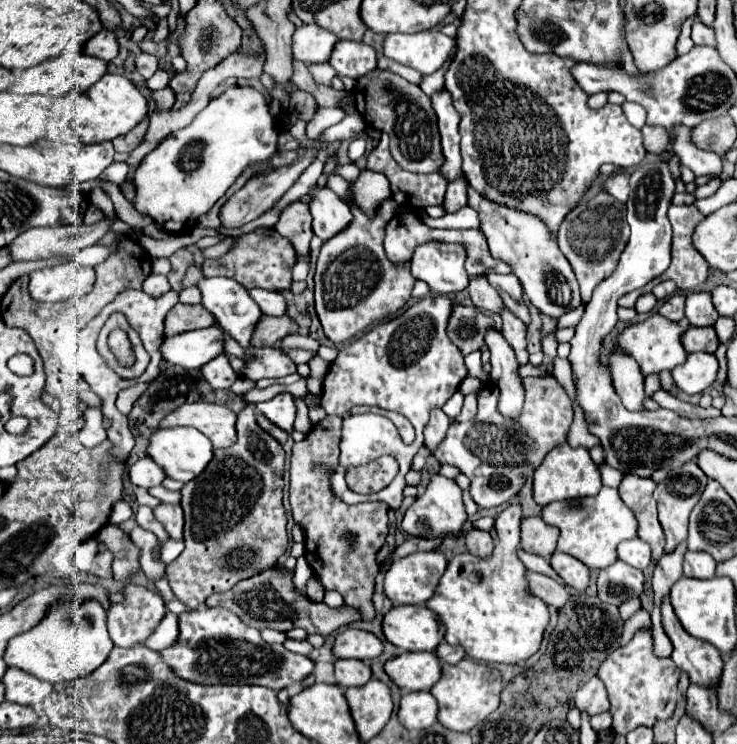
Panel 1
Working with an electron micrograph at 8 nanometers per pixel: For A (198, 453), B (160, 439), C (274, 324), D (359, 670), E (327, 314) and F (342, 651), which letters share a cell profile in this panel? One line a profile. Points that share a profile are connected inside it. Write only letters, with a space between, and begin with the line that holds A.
A B
C
D
E
F

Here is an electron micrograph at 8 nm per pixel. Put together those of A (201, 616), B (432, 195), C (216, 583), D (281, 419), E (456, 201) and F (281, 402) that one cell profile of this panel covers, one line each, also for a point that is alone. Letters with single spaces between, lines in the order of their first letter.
A
B
C
D F
E

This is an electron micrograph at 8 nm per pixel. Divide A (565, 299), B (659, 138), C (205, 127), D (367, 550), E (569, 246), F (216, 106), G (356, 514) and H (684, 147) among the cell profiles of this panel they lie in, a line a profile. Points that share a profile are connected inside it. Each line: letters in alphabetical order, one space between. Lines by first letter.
A
B
C F
D G
E
H

